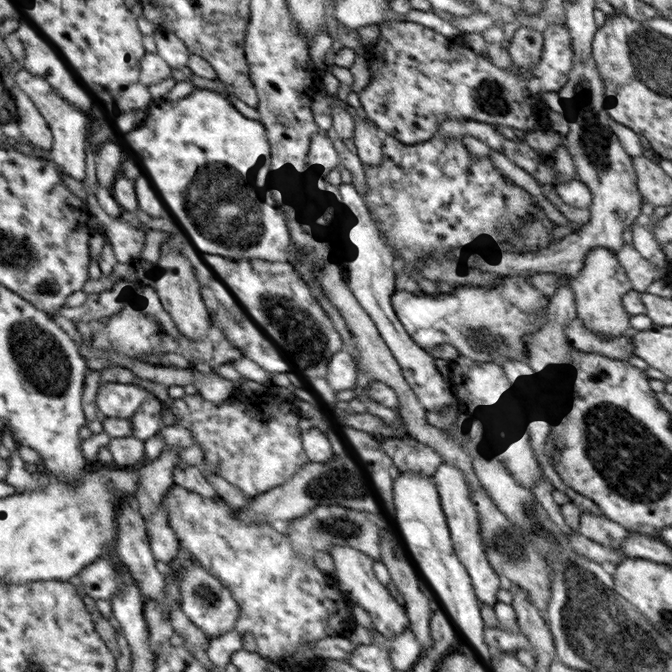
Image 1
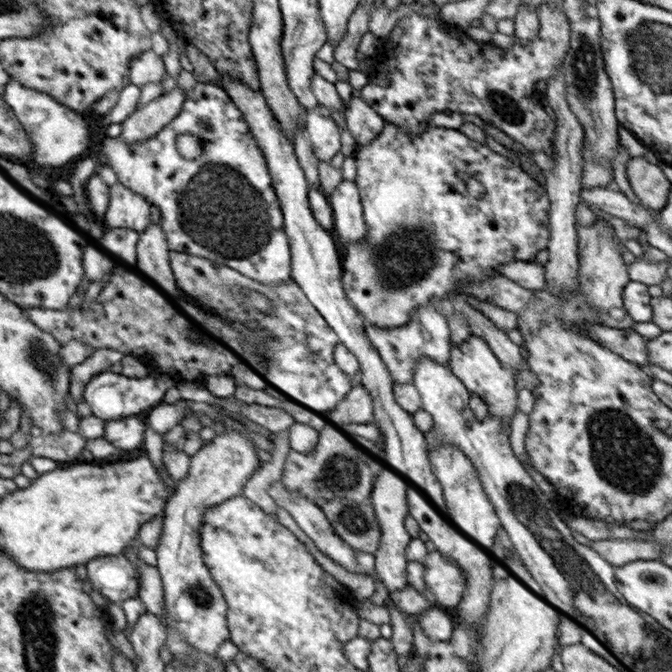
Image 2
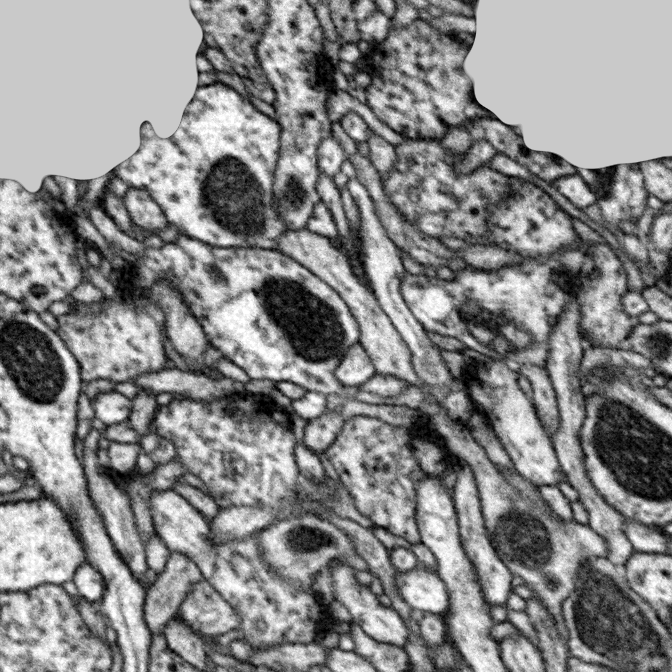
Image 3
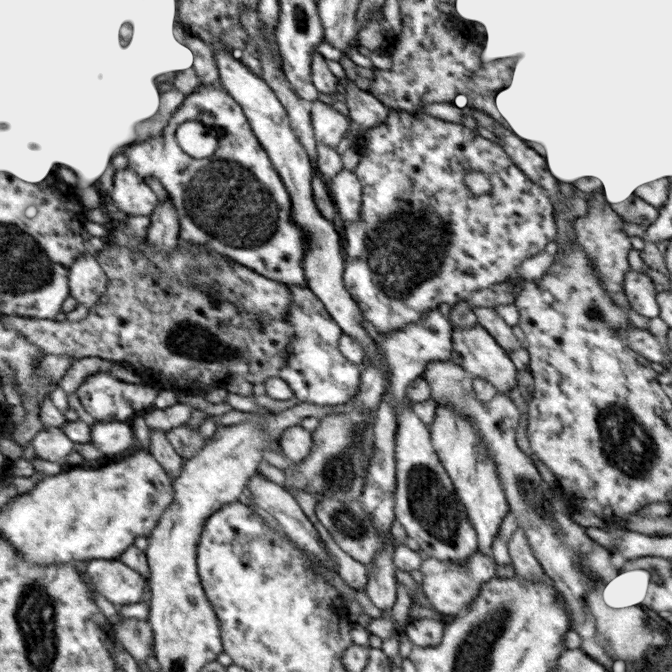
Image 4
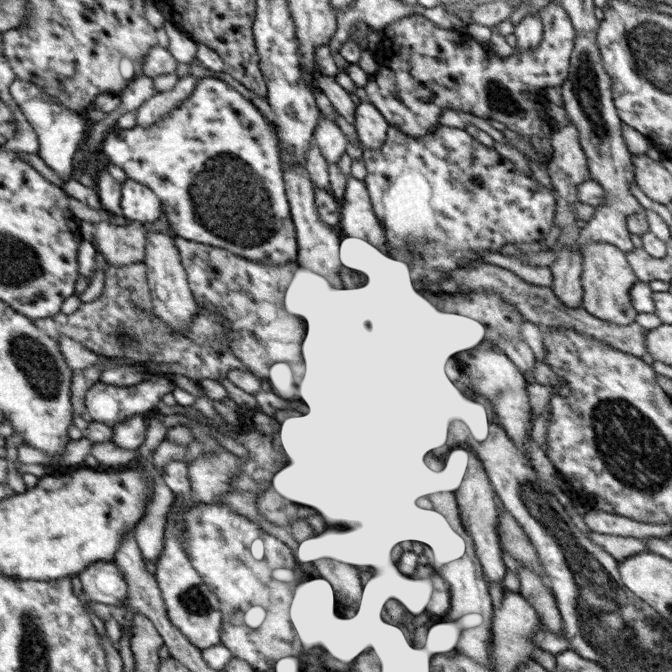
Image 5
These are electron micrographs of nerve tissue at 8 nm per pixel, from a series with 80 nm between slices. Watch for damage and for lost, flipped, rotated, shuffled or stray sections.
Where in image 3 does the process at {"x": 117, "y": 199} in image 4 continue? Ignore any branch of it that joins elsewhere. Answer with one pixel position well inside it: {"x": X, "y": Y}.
{"x": 145, "y": 211}

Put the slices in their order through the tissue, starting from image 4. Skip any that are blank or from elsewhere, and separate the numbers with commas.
4, 2, 5, 1, 3

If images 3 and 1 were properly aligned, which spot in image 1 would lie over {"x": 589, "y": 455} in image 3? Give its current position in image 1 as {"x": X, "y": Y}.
{"x": 580, "y": 461}

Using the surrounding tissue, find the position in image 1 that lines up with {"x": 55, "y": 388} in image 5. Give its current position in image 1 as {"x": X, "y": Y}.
{"x": 62, "y": 383}

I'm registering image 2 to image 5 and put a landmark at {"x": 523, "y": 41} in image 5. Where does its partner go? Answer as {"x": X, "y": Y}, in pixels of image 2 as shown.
{"x": 521, "y": 43}

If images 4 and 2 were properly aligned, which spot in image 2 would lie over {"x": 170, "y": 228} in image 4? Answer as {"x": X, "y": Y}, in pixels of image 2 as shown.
{"x": 161, "y": 239}

